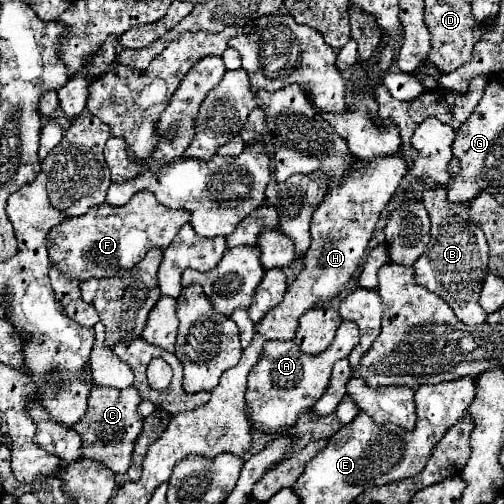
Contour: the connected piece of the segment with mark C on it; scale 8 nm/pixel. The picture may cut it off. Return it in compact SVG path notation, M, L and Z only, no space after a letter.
M93 385L85 417L73 425L73 429L83 439L83 447L81 447L83 457L103 463L113 473L125 473L131 465L135 439L143 431L143 417L137 413L139 403L141 403L141 395L139 395L139 389L135 389L133 385L127 389Z

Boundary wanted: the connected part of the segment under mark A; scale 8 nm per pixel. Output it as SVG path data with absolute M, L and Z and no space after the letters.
M343 321L335 341L327 351L319 355L307 355L293 341L269 341L259 355L259 361L249 371L249 389L247 405L251 405L251 423L261 431L279 431L291 427L297 421L297 415L311 409L315 401L325 393L331 377L331 367L335 361L349 357L349 353L359 343L359 329L353 321Z

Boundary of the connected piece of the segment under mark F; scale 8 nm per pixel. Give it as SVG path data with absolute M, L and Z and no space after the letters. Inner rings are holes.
M139 191L123 207L101 203L81 217L65 219L59 227L51 229L49 255L53 265L67 277L77 277L79 281L87 281L91 277L113 277L115 273L137 265L149 249L165 249L189 217L189 211L161 205L151 191Z

